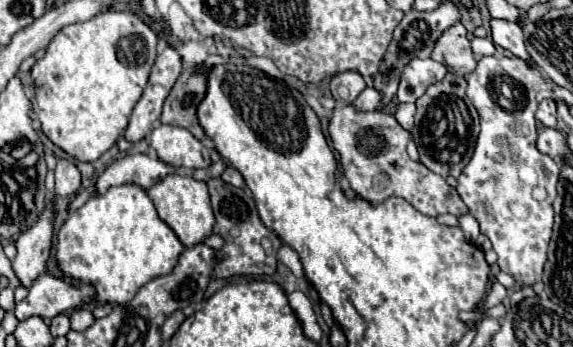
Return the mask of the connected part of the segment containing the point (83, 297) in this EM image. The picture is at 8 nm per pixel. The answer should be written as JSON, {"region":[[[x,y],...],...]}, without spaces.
{"region":[[[42,274],[30,286],[30,294],[16,304],[16,318],[23,321],[36,314],[40,318],[54,318],[82,304],[90,304],[94,300],[94,294],[96,292],[88,284],[74,286],[58,276]]]}

